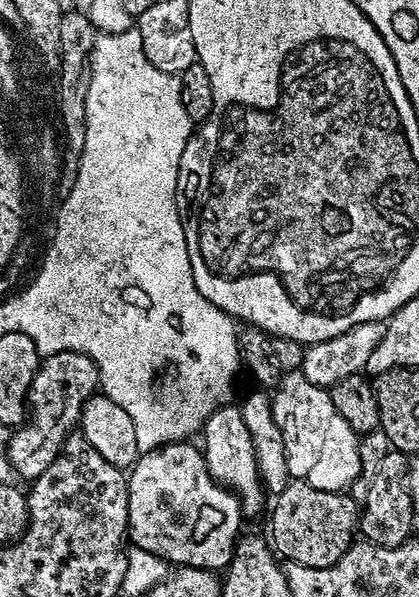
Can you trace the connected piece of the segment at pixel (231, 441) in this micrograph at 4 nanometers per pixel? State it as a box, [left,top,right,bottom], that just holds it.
[202,404,264,519]

